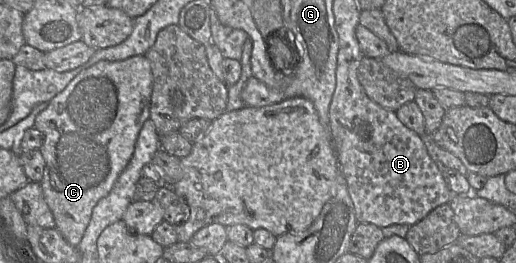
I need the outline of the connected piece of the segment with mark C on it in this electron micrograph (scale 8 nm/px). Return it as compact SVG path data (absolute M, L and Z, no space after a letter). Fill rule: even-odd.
M145 55L118 61L101 60L75 76L34 120L34 127L43 134L40 150L45 168L40 185L53 213L55 228L73 247L80 244L93 208L109 194L132 158L139 132L150 116L152 85L150 61Z

